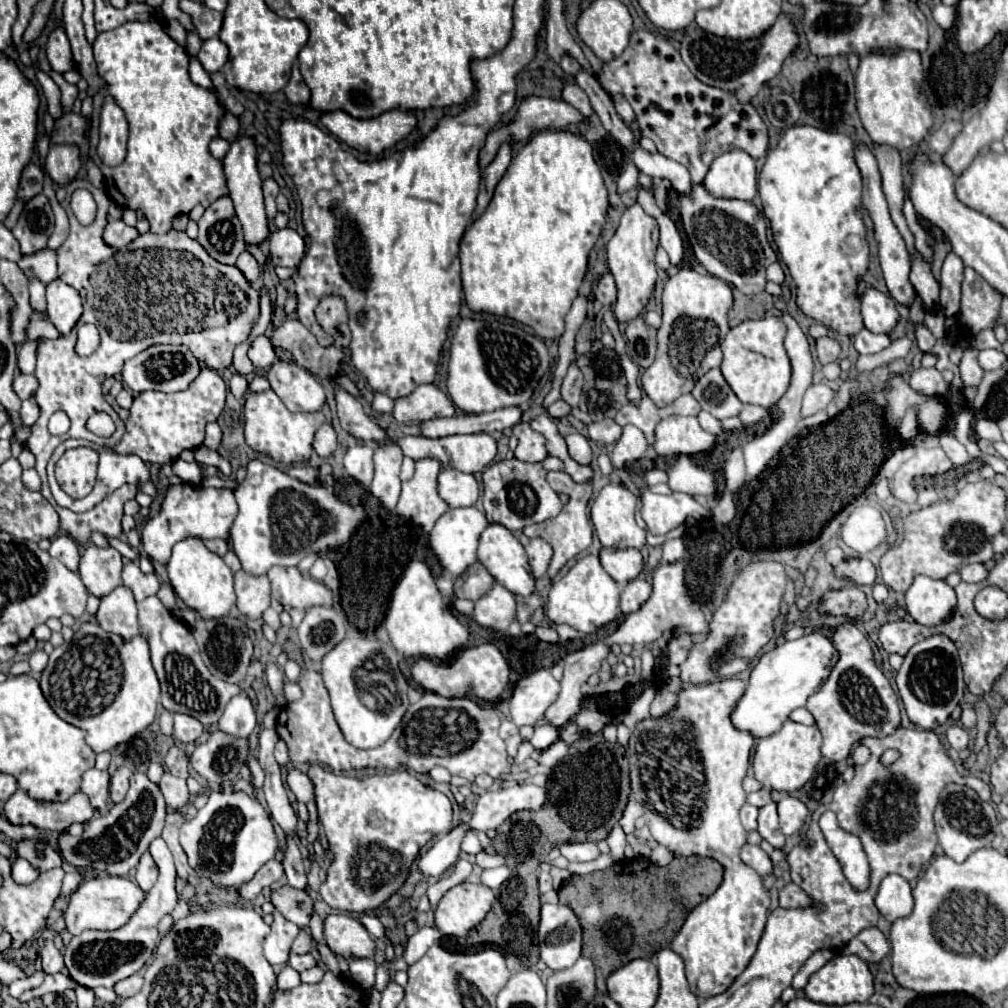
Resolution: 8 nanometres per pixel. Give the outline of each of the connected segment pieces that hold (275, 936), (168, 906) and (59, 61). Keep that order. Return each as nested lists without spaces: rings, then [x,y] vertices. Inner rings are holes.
[[[274,911],[274,923],[272,923],[272,931],[264,941],[264,955],[272,965],[284,965],[288,961],[288,953],[290,953],[290,945],[298,935],[298,925],[290,923],[288,919],[284,919],[278,911]]]
[[[162,837],[154,839],[154,843],[150,845],[150,853],[160,869],[160,877],[158,883],[146,893],[142,907],[132,915],[132,919],[116,931],[82,931],[80,935],[72,937],[72,941],[66,945],[64,965],[70,973],[70,979],[76,981],[78,985],[84,985],[88,989],[94,987],[112,989],[118,981],[138,973],[144,967],[144,963],[152,957],[154,947],[160,941],[158,921],[176,907],[178,895],[174,889],[174,879],[176,879],[174,859]]]
[[[64,29],[52,31],[52,35],[48,37],[48,43],[46,43],[46,55],[48,55],[50,67],[52,67],[54,71],[58,71],[58,73],[66,73],[66,71],[74,69],[70,43],[68,43],[68,39],[66,39]]]

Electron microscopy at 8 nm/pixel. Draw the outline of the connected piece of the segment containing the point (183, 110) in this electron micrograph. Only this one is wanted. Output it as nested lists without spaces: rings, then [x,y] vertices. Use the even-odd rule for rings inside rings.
[[[128,21],[114,31],[100,33],[94,41],[94,59],[98,65],[98,75],[106,83],[102,93],[94,95],[94,113],[92,113],[92,129],[90,129],[90,159],[100,167],[104,175],[104,185],[108,195],[116,205],[122,209],[144,211],[146,221],[150,223],[150,233],[164,235],[172,229],[172,219],[176,215],[186,215],[192,211],[194,205],[208,207],[218,197],[228,195],[226,179],[222,161],[214,159],[208,151],[208,145],[214,137],[218,137],[218,125],[224,115],[224,107],[220,105],[214,91],[198,87],[192,83],[188,75],[188,55],[186,49],[180,47],[168,33],[164,31],[162,23],[152,21]],[[106,97],[114,97],[116,105],[126,113],[130,125],[130,139],[128,139],[128,155],[124,163],[118,167],[106,167],[100,157],[96,155],[96,141],[98,141],[98,115]]]

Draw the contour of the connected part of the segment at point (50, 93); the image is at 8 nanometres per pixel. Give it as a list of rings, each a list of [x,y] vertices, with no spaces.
[[[38,71],[38,81],[40,81],[40,85],[44,89],[44,95],[46,95],[46,101],[48,101],[48,113],[52,115],[52,119],[60,119],[62,117],[62,107],[60,107],[58,85],[44,71]]]

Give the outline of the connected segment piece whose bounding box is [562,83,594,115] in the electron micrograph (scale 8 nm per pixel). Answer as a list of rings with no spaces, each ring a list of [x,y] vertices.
[[[576,83],[564,87],[564,91],[562,91],[562,99],[564,99],[566,103],[574,105],[574,107],[576,107],[578,111],[582,111],[584,115],[592,115],[592,113],[594,113],[594,109],[592,109],[592,105],[590,105],[590,101],[588,101],[586,91],[584,91],[582,87],[578,87]]]

